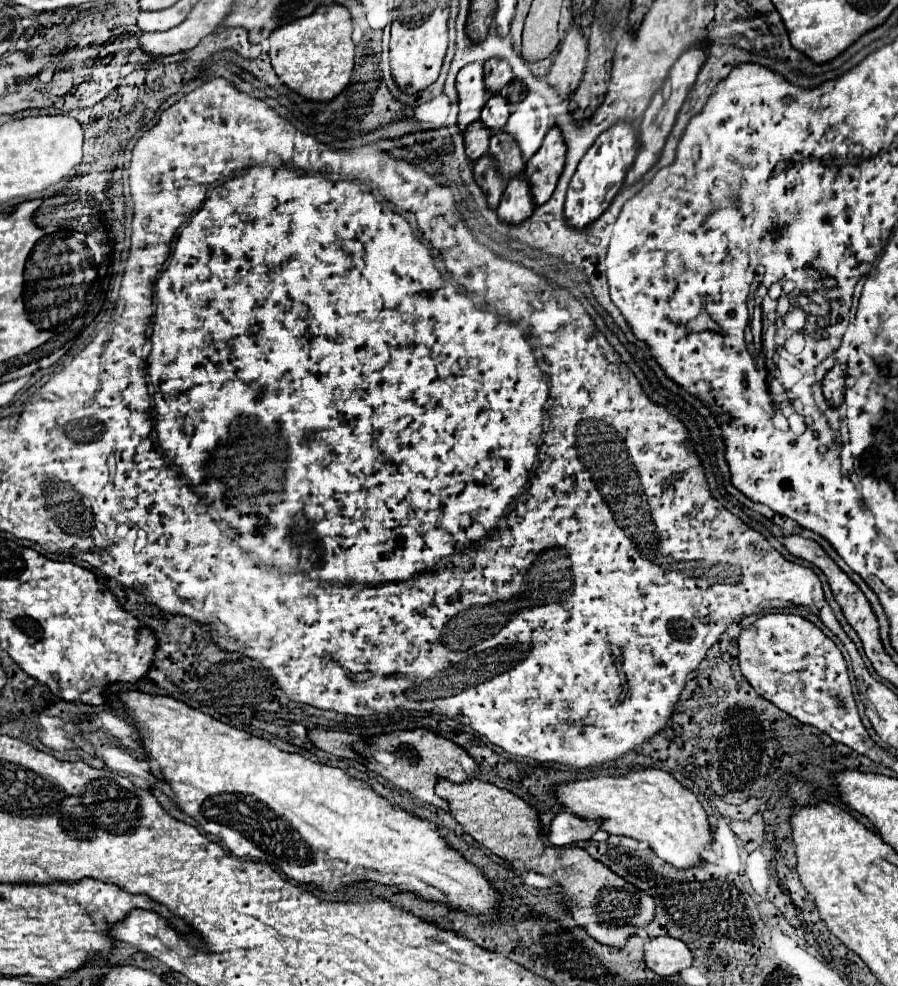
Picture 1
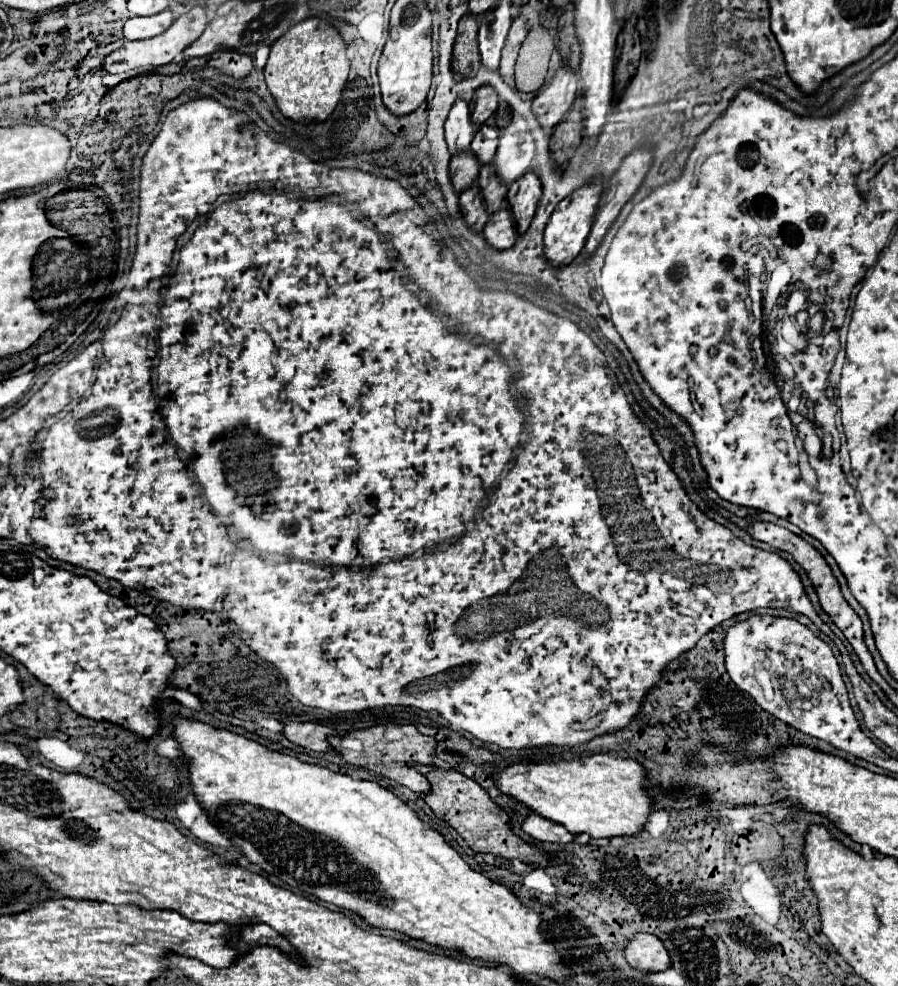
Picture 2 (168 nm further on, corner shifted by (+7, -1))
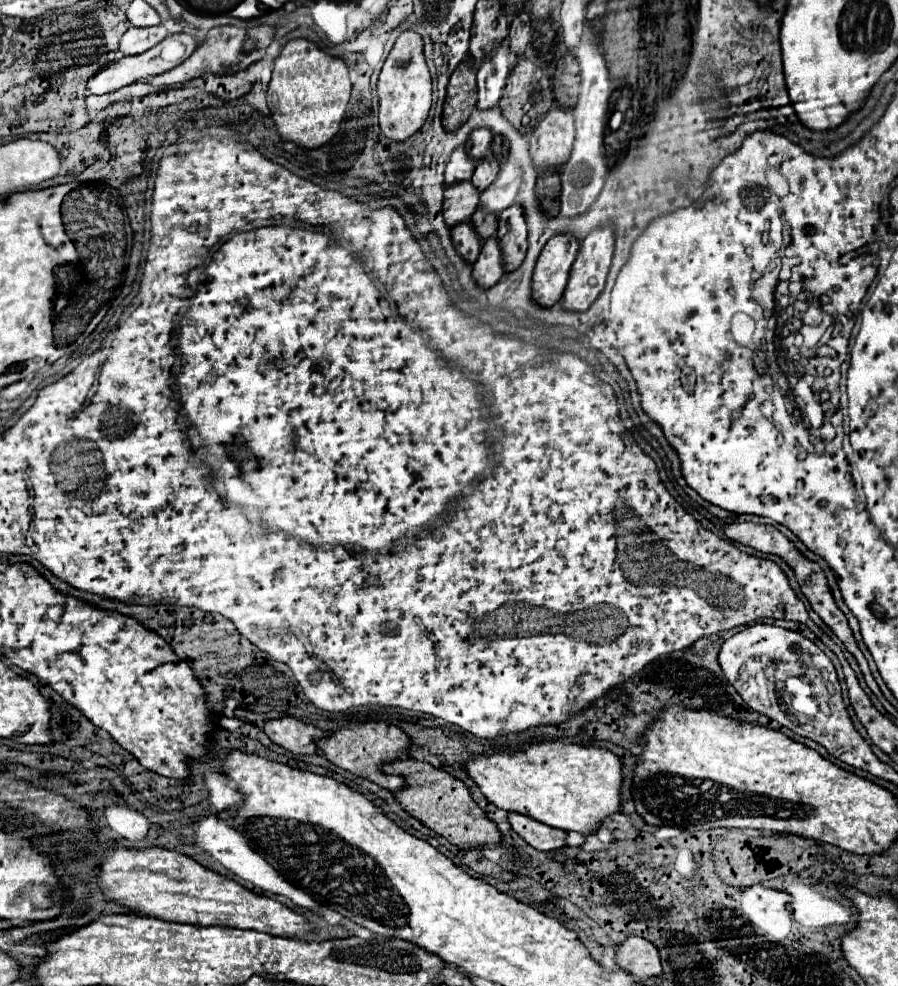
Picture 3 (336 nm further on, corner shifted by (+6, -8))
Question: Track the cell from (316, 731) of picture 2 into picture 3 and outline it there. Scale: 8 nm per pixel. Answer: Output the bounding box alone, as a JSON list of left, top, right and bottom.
[264,716,326,754]

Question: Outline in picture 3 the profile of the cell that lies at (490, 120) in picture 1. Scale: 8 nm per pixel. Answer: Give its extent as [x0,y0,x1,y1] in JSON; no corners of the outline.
[472,154,500,190]

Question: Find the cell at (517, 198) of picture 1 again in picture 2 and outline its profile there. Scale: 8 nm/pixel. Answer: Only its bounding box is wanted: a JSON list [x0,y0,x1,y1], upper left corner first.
[483,207,517,251]

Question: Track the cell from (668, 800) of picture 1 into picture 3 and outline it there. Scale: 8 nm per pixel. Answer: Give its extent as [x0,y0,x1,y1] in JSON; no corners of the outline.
[466,742,622,836]

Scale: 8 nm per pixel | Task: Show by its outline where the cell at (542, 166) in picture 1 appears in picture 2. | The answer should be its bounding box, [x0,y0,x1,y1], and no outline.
[505,171,543,235]

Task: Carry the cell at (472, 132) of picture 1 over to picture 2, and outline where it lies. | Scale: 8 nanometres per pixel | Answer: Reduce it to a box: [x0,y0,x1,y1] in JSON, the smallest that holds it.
[449,153,479,193]

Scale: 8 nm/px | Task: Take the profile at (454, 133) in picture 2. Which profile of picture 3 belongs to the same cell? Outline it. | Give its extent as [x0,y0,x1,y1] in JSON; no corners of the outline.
[444,148,476,184]

